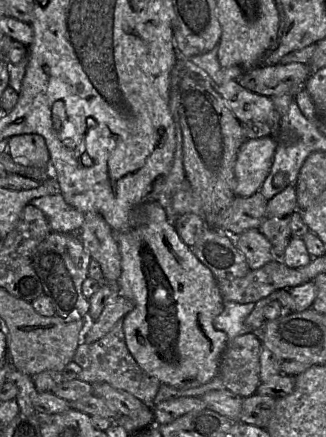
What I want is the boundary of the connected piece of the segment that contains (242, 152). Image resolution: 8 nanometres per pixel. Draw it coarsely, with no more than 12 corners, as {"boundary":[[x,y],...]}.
{"boundary":[[245,139],[235,194],[249,197],[268,176],[278,139]]}

